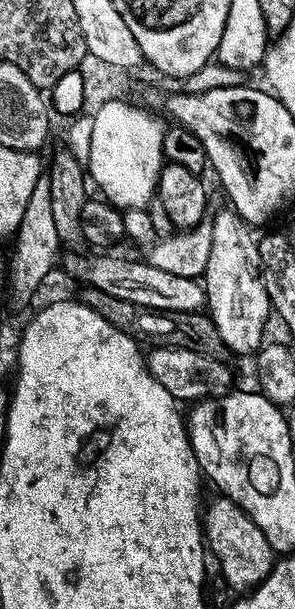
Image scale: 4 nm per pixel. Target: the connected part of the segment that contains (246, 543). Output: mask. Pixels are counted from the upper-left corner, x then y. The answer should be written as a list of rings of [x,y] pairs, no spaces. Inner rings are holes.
[[[215,496],[211,503],[206,503],[201,514],[205,546],[213,557],[219,561],[219,570],[228,587],[235,592],[250,592],[260,586],[275,566],[277,555],[275,549],[265,540],[265,532],[253,524],[253,520],[233,500]]]

